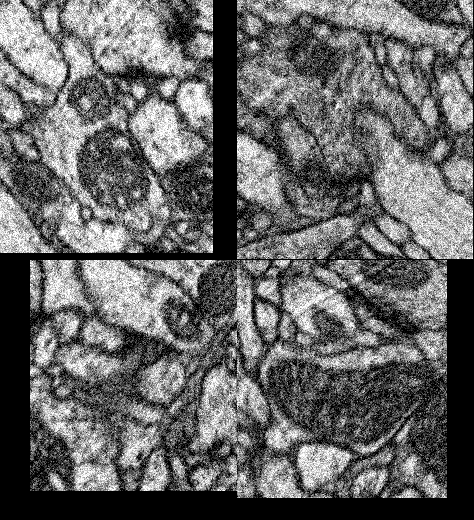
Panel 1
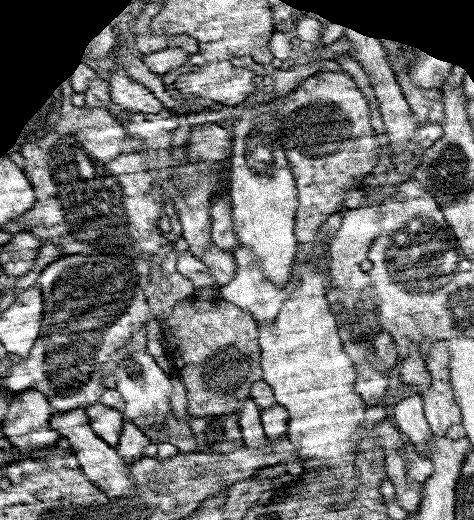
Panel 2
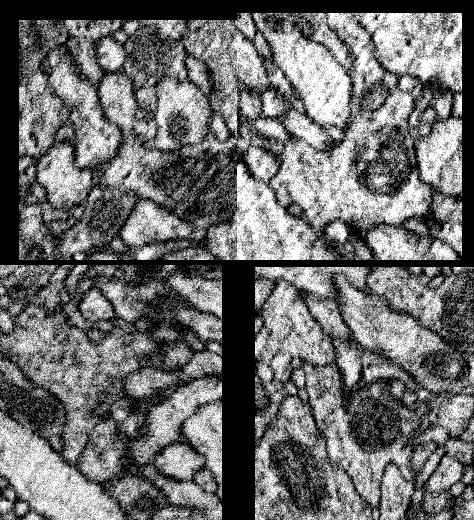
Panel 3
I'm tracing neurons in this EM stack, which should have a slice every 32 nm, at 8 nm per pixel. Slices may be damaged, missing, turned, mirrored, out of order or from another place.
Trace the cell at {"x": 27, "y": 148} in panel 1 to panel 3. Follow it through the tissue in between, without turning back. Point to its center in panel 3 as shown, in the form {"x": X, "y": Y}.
{"x": 262, "y": 165}

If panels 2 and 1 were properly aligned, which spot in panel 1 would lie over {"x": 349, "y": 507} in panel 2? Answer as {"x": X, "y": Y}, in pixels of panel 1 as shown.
{"x": 364, "y": 107}

